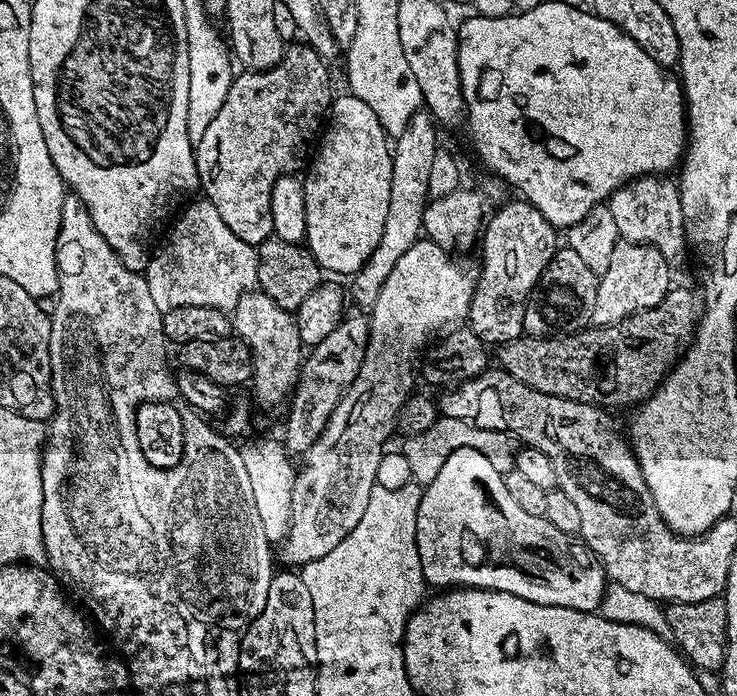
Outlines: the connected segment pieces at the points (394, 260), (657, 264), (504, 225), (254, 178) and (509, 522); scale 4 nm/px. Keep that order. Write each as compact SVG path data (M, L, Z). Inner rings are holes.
M421 110L413 114L410 122L406 126L406 130L395 141L394 151L392 153L392 181L390 182L390 210L386 210L386 226L382 230L382 242L378 242L378 246L374 250L374 254L370 254L370 258L361 266L360 271L351 277L352 292L350 288L350 300L357 304L357 309L371 310L374 302L378 298L378 294L382 290L382 284L386 282L386 278L390 278L390 270L394 270L394 266L398 263L398 258L402 258L402 254L406 254L406 250L410 250L410 246L414 246L416 241L421 239L422 229L424 226L424 206L426 197L428 196L428 183L430 182L430 166L434 162L434 154L438 151L436 144L436 131L438 125L432 118L431 112Z
M618 241L614 246L614 254L610 254L610 266L606 266L606 270L598 276L598 294L594 298L592 324L611 326L636 312L658 306L670 287L668 268L670 262L662 258L662 254L658 254L658 250L654 250L649 244Z
M523 198L515 199L493 216L491 213L482 229L484 261L480 264L466 324L487 346L509 344L525 335L524 306L558 247L558 229L533 204Z
M303 42L293 43L290 52L291 55L292 52L296 55L296 64L281 62L265 72L241 71L241 76L239 73L232 81L226 94L226 102L222 102L222 110L218 110L214 122L210 122L206 134L202 134L202 142L194 145L196 175L199 187L204 187L203 195L212 203L214 210L218 210L222 222L226 222L226 226L238 238L242 238L242 242L253 246L259 246L262 241L272 236L270 194L274 190L277 176L297 171L300 151L303 150L304 144L311 142L316 131L321 131L322 121L331 109L334 99L332 80L328 77L329 65L326 61ZM276 116L280 120L288 120L292 116L293 122L296 123L296 132L292 128L276 128Z
M459 447L458 450L454 450L454 453L450 454L446 462L442 464L438 474L432 477L425 485L417 512L417 548L418 558L422 562L422 574L424 575L425 585L432 587L433 584L433 589L436 590L447 590L449 588L489 588L490 590L505 592L506 594L514 594L518 598L526 598L526 602L534 602L542 606L573 608L579 612L596 612L606 591L603 581L602 583L591 583L588 581L595 578L596 572L598 576L598 573L601 571L600 559L589 550L588 545L583 542L577 542L571 536L562 534L562 530L550 526L550 522L544 519L544 517L526 514L526 510L511 497L510 490L506 488L503 473L500 473L481 451L474 450L473 447Z

